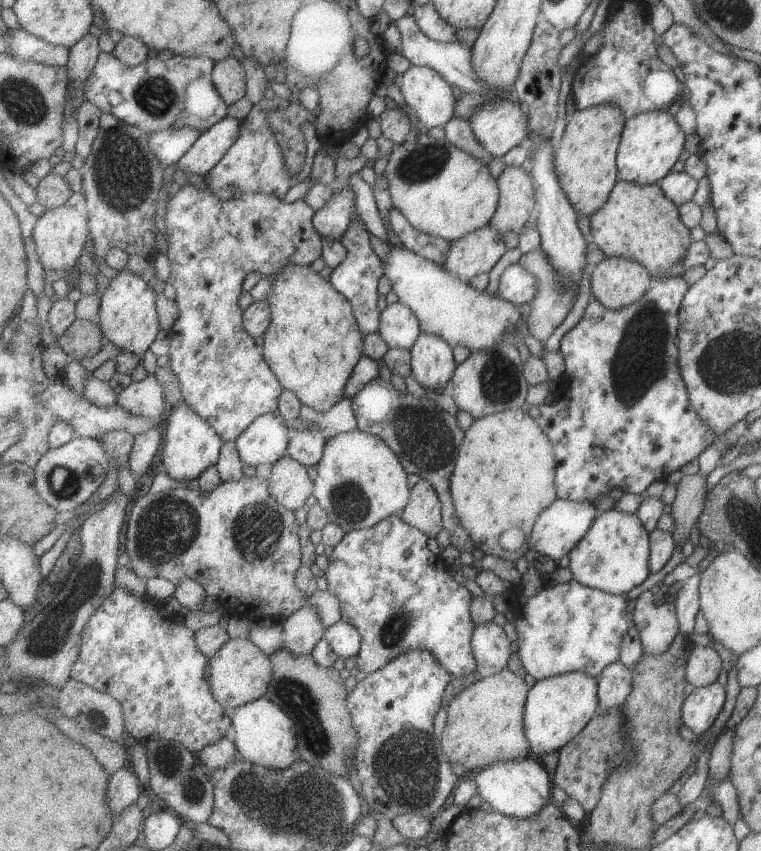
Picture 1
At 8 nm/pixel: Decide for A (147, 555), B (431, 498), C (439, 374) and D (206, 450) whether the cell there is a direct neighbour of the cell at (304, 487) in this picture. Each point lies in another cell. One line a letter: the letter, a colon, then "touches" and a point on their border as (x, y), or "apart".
A: touches (276, 498)
B: apart
C: apart
D: apart

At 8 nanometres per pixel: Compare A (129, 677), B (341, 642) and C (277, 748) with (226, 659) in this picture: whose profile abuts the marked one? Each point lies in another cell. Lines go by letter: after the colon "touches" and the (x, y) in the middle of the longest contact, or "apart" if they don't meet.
A: touches (216, 698)
B: apart
C: touches (248, 702)

